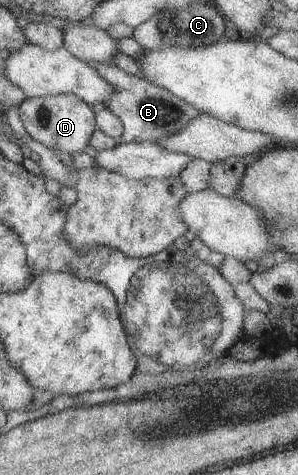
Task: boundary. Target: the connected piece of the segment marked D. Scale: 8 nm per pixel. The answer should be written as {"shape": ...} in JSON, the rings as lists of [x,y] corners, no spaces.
{"shape":[[[57,94],[44,97],[25,99],[19,106],[19,116],[27,134],[44,144],[52,151],[84,154],[83,150],[89,145],[91,134],[97,129],[96,115],[89,104],[85,104],[75,94]]]}

